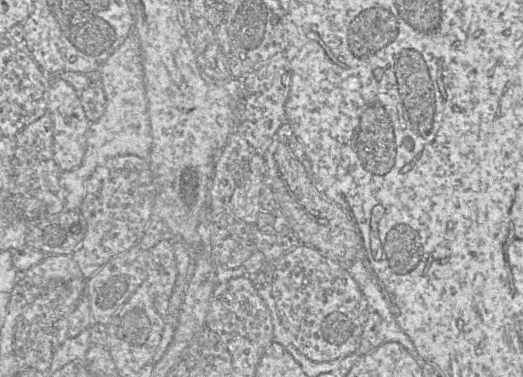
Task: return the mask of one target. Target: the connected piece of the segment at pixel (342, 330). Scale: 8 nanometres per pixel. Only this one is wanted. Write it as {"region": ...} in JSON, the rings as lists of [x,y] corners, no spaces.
{"region":[[[298,244],[274,264],[272,296],[280,320],[295,348],[312,361],[332,361],[359,348],[370,306],[347,268],[321,255],[314,247]]]}

